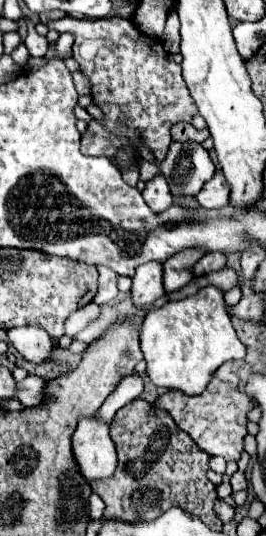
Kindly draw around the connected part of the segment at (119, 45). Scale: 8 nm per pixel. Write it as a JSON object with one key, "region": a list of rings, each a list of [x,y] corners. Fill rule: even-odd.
{"region":[[[63,17],[49,21],[47,29],[69,31],[75,35],[73,57],[81,65],[81,73],[85,73],[93,85],[91,97],[95,105],[105,113],[103,121],[91,121],[87,125],[87,133],[81,137],[83,155],[105,155],[113,161],[117,149],[143,137],[155,159],[163,161],[171,143],[171,125],[187,121],[197,129],[207,129],[205,119],[199,115],[197,105],[185,87],[181,65],[167,59],[167,51],[159,39],[145,35],[131,21],[121,17],[103,17],[95,21]],[[83,41],[95,43],[91,59],[83,57]]]}

